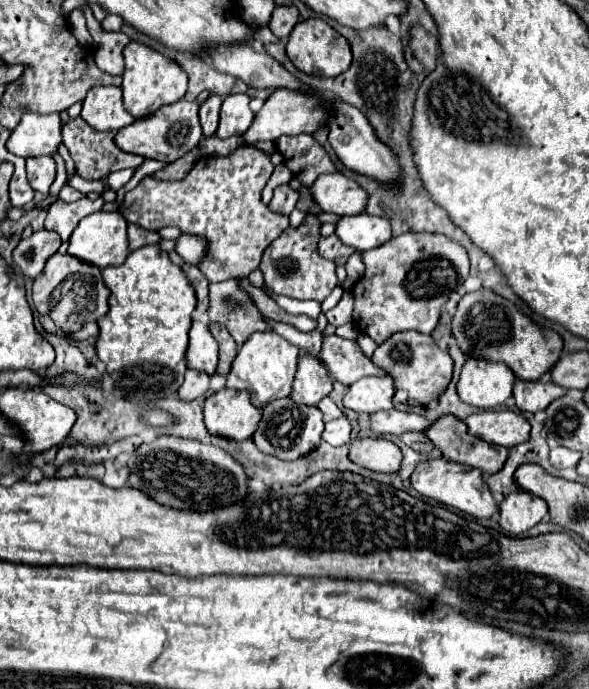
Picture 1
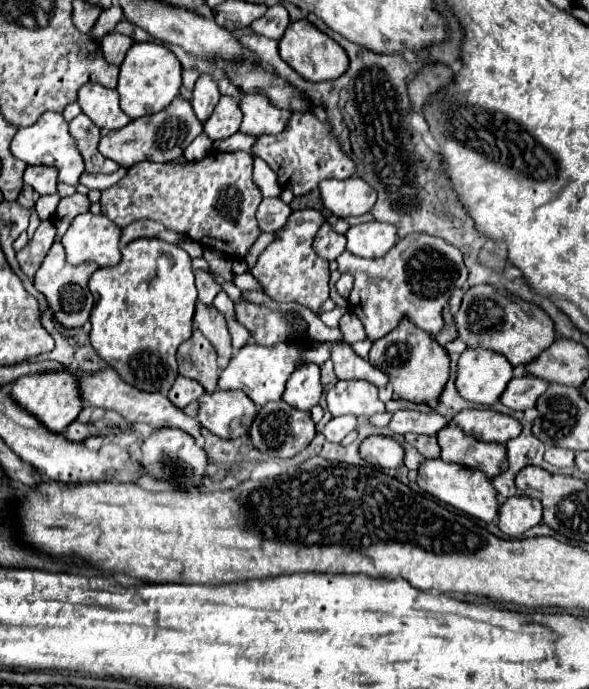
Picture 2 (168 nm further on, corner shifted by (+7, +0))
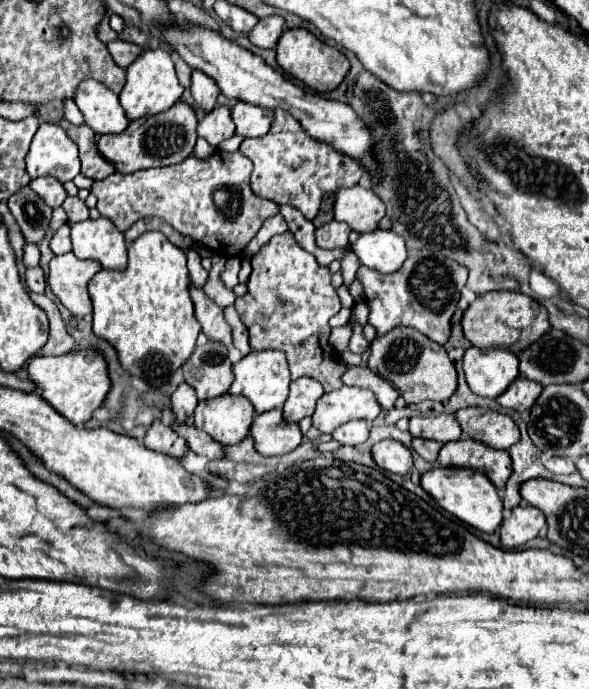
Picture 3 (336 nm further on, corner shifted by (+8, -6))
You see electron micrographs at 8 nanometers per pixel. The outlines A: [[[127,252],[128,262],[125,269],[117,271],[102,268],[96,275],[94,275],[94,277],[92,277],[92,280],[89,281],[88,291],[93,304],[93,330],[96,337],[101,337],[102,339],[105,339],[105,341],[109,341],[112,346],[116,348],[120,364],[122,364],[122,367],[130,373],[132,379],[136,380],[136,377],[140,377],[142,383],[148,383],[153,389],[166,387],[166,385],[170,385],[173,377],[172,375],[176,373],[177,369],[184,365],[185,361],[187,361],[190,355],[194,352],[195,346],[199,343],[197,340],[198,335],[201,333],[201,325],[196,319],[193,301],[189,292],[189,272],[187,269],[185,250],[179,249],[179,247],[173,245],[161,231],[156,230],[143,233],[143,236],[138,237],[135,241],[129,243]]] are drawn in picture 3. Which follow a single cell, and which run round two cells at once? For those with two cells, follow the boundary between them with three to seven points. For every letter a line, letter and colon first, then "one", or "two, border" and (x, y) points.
A: one

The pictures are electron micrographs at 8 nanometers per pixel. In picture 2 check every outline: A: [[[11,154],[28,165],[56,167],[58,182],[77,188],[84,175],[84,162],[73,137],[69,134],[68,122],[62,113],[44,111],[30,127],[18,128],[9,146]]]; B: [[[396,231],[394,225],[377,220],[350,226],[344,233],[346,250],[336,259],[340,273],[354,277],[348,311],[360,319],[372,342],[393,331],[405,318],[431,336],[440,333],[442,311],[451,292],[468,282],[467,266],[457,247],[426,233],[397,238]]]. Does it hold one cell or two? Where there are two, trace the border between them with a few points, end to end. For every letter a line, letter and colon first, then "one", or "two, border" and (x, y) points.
A: one
B: two, border (398, 238), (393, 246), (379, 257), (362, 257), (348, 249), (346, 250)

